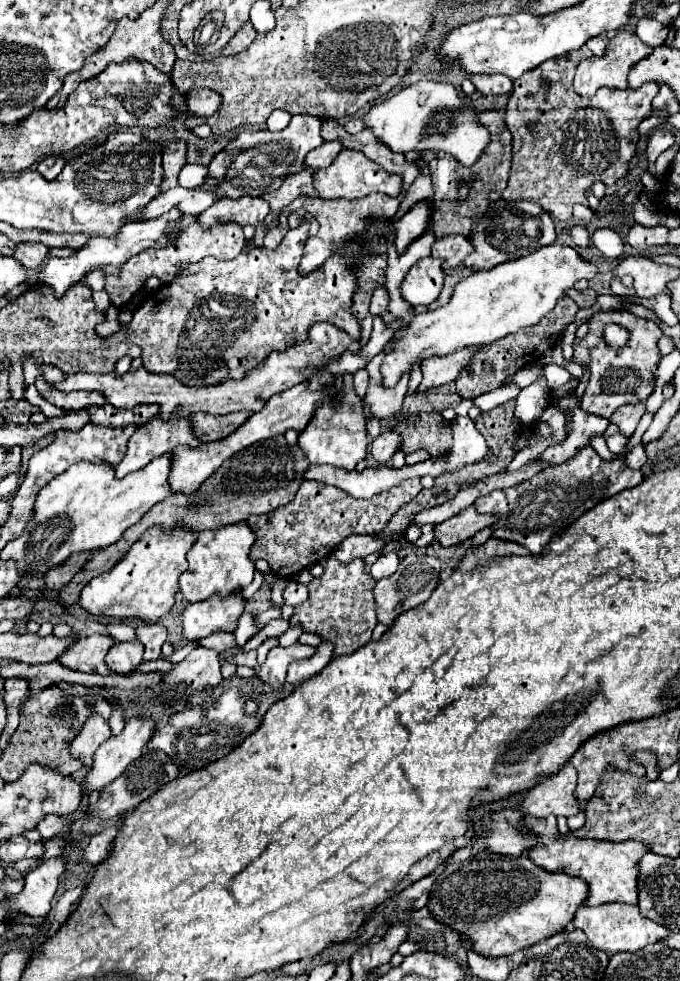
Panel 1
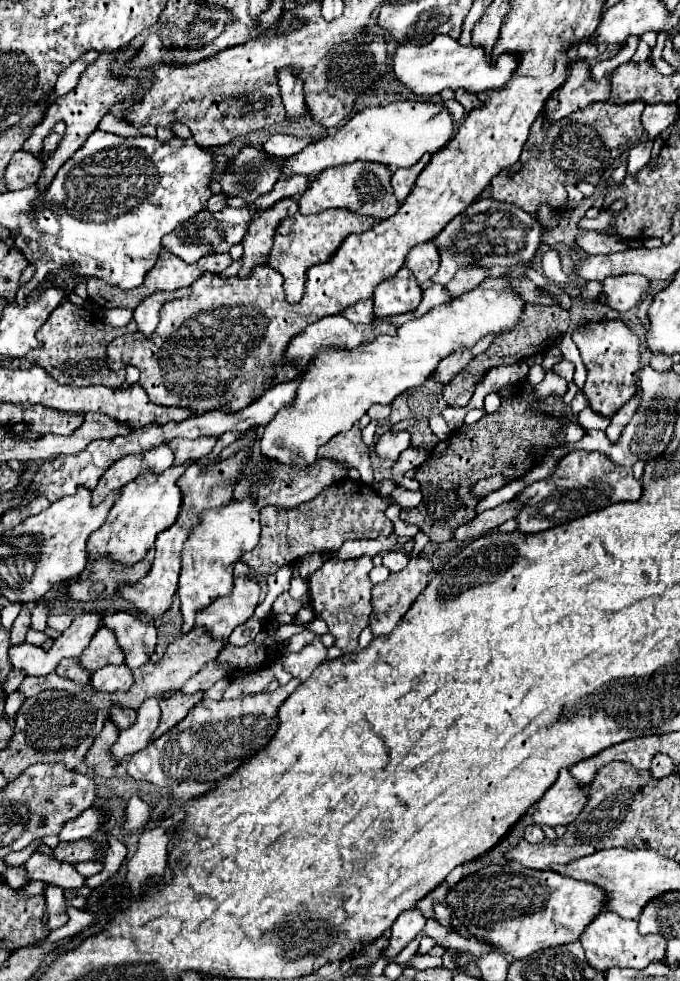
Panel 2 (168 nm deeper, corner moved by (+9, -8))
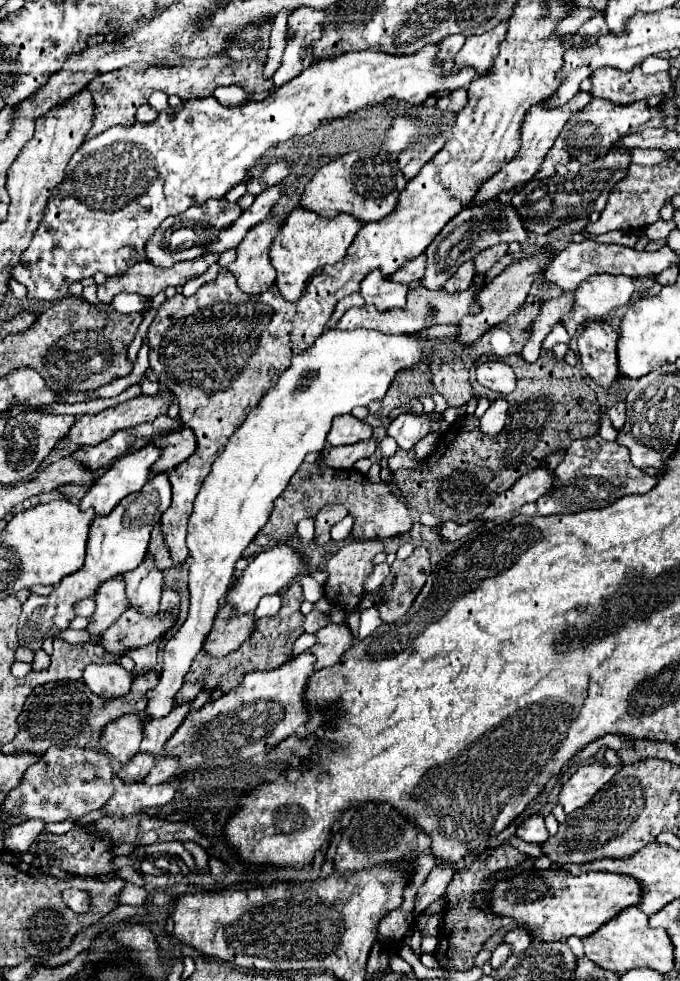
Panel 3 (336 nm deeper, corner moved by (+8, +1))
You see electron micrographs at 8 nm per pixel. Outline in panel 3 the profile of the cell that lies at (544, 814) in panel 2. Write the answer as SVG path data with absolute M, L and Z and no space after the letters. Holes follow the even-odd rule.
M591 762L581 766L563 786L559 794L559 804L565 808L565 814L571 814L573 810L581 808L587 804L601 788L607 784L621 766L609 766L609 764L599 764Z

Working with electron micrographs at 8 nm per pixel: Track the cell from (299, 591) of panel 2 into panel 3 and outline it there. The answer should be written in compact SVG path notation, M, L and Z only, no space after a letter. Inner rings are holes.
M309 576L301 578L301 586L303 586L303 592L305 592L305 600L309 600L309 602L317 602L323 594L321 586L315 580L311 580Z

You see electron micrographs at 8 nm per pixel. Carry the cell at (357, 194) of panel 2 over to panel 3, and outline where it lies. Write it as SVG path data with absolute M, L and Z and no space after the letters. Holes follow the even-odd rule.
M383 148L349 152L317 170L317 174L305 186L301 206L325 218L349 214L365 224L389 216L395 210L399 192L405 188L405 184L407 178L397 166L397 156L385 152Z

